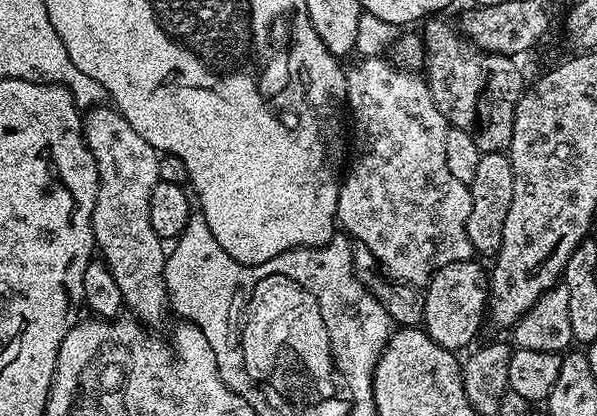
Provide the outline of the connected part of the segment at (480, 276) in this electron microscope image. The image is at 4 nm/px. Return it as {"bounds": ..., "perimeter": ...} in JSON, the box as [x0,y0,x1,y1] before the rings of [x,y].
{"bounds":[422,258,488,353],"perimeter":[[[474,258],[452,262],[436,270],[436,274],[424,288],[426,301],[422,324],[437,344],[452,353],[457,353],[458,348],[469,349],[475,343],[474,335],[477,334],[482,320],[484,324],[484,317],[488,312],[488,272],[477,262],[479,263]]]}

